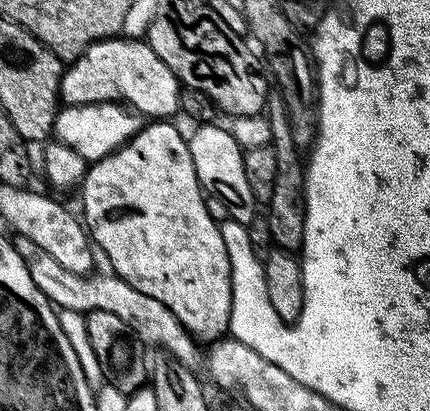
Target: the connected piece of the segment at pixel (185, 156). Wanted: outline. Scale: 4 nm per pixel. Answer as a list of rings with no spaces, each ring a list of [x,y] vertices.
[[[172,122],[149,124],[149,128],[141,127],[128,143],[87,169],[82,181],[82,220],[90,229],[91,243],[104,251],[115,275],[134,286],[134,290],[162,302],[197,341],[215,342],[229,331],[232,313],[232,271],[226,242],[222,242],[218,220],[208,209],[209,201],[196,177],[186,136]]]

